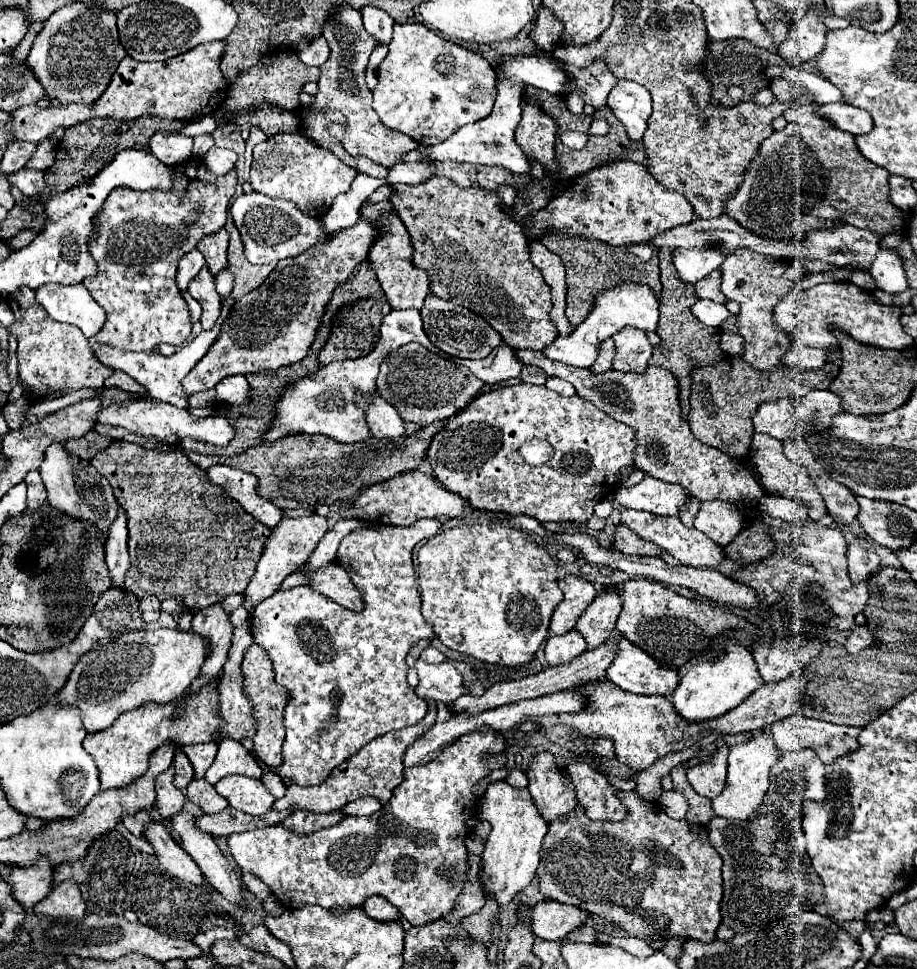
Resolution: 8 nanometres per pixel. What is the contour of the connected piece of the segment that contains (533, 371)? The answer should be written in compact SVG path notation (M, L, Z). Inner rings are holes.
M526 365L522 369L519 378L525 383L530 383L534 385L545 385L548 376L537 366Z

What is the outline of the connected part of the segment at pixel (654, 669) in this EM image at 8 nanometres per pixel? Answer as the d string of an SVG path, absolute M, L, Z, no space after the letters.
M625 638L617 642L617 654L605 672L607 680L633 694L669 696L679 684L677 670L661 668L647 652Z

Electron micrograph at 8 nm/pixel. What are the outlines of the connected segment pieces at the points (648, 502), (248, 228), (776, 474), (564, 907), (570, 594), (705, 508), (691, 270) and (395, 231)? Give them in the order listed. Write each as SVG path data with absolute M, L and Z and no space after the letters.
M645 476L639 484L631 488L621 488L615 494L615 500L625 508L677 518L679 510L689 502L689 498L689 492L679 488L679 484L667 484L653 476Z
M273 200L269 202L269 208L261 210L261 216L257 220L247 222L235 222L243 244L245 244L245 256L251 264L267 264L267 262L279 262L281 258L299 256L303 250L309 250L315 244L327 242L329 234L325 232L319 216L305 216L293 202L289 200Z
M755 432L755 434L753 434L751 452L749 452L749 460L751 460L751 464L757 468L757 472L759 472L759 476L761 476L761 486L765 488L765 492L775 492L775 494L781 494L781 496L785 496L785 498L801 500L801 502L807 506L807 512L809 512L809 518L811 518L811 520L819 520L819 518L823 518L823 516L827 514L825 502L823 502L821 494L817 492L817 486L815 486L815 482L811 480L809 472L805 472L805 466L799 466L799 464L791 462L789 458L785 458L779 440Z
M543 900L531 906L531 930L541 940L563 940L571 930L581 926L585 918L587 912L581 908L555 900Z
M567 576L563 580L563 584L559 582L559 588L563 592L563 602L553 612L551 626L549 626L551 634L571 632L575 628L579 616L585 612L585 608L597 596L595 586L577 576Z
M701 502L693 526L715 540L719 546L727 546L740 532L744 518L737 506L729 502Z
M707 248L707 250L673 250L673 264L677 268L677 276L685 284L695 284L703 280L709 272L721 266L725 260L723 252L717 248Z
M387 202L385 204L371 204L369 208L367 206L361 208L361 218L377 224L377 228L381 232L381 236L377 238L377 242L369 250L369 266L375 270L391 308L397 308L397 310L421 308L425 296L429 294L429 278L423 270L419 270L411 264L413 246L411 246L411 238L405 230L401 218L395 214L391 204L387 204Z

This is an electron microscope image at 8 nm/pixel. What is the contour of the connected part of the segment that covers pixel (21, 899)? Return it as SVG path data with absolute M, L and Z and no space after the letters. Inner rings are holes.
M41 858L35 866L29 866L29 868L15 866L5 880L11 886L13 898L25 910L31 910L37 902L41 902L51 892L53 868L51 868L49 860Z

